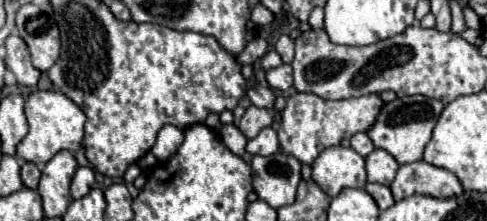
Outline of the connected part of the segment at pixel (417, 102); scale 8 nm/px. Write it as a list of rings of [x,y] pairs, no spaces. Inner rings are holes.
[[[418,94],[418,96],[396,98],[394,102],[388,102],[382,106],[376,122],[368,130],[368,136],[376,148],[390,152],[398,164],[418,162],[424,154],[428,140],[432,138],[432,128],[436,126],[436,120],[440,118],[442,110],[444,110],[444,104],[440,100],[434,100],[428,96]]]

